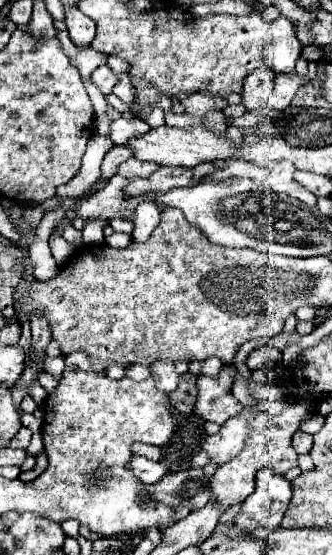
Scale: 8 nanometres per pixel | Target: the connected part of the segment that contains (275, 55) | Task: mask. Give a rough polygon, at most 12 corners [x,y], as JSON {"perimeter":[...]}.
{"perimeter":[[286,18],[270,22],[274,72],[294,70],[302,44]]}

